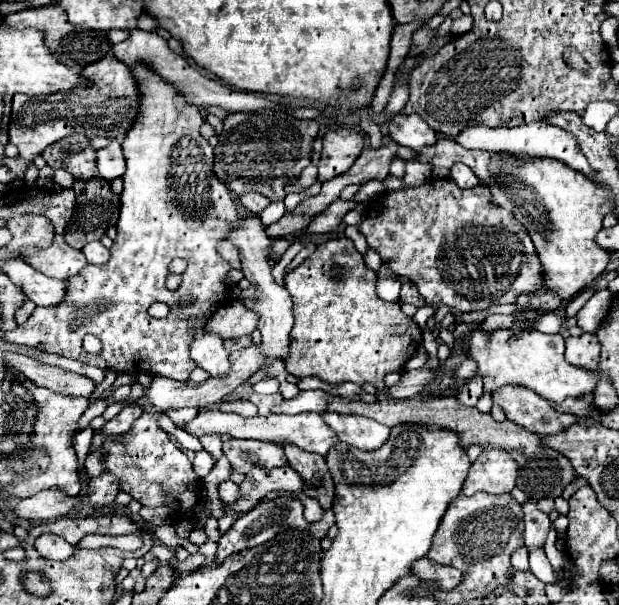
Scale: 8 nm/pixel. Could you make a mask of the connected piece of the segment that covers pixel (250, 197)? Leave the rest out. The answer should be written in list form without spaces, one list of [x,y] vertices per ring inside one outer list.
[[[248,191],[248,193],[244,193],[242,197],[240,197],[240,203],[250,211],[250,213],[260,213],[260,193],[256,193],[256,191]]]

